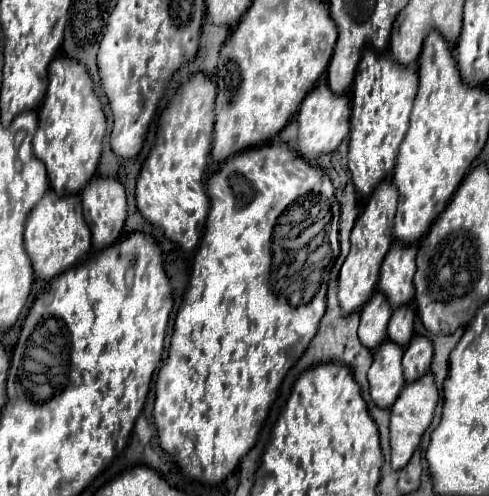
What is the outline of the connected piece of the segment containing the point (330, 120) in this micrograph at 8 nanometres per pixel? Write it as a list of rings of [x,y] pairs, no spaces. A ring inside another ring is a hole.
[[[322,81],[308,93],[304,105],[298,111],[298,155],[306,161],[314,161],[324,153],[332,153],[340,147],[344,137],[350,133],[350,101],[344,95],[336,95],[330,87]]]

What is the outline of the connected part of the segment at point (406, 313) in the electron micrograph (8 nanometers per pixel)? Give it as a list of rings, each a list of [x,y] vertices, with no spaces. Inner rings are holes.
[[[410,305],[398,307],[388,323],[388,339],[406,349],[412,335],[414,335],[414,309]]]

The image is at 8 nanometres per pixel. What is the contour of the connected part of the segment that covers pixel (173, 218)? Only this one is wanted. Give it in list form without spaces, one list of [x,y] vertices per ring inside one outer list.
[[[198,73],[184,83],[162,113],[158,139],[142,165],[136,183],[136,205],[144,219],[162,227],[166,239],[184,251],[194,251],[204,233],[210,201],[206,195],[206,165],[212,151],[212,109],[216,85],[210,77]]]

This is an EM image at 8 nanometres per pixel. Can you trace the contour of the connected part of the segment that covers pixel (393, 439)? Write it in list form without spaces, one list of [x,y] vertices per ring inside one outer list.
[[[428,373],[424,381],[416,381],[416,385],[406,385],[404,393],[400,393],[396,405],[392,405],[392,419],[390,419],[390,447],[392,447],[392,467],[402,469],[414,455],[416,447],[428,425],[434,419],[434,409],[438,403],[438,389],[434,383],[434,375]]]

